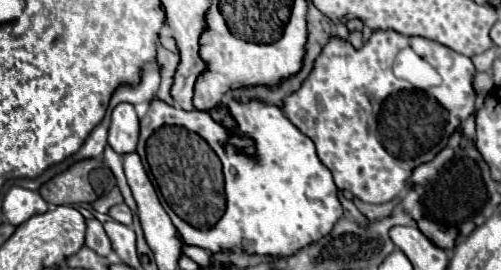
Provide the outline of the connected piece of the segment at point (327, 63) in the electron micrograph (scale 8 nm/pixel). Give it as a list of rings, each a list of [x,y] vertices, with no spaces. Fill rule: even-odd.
[[[374,31],[360,51],[334,37],[322,49],[304,85],[286,97],[284,115],[312,139],[318,159],[332,171],[340,191],[348,189],[366,203],[386,203],[406,191],[412,171],[432,161],[448,145],[448,139],[458,131],[462,121],[474,113],[476,93],[472,77],[474,65],[470,57],[424,37]],[[404,47],[414,49],[428,61],[440,73],[442,85],[422,91],[394,77],[392,63]],[[368,95],[374,95],[380,105],[386,101],[380,125],[380,111],[366,99]]]

